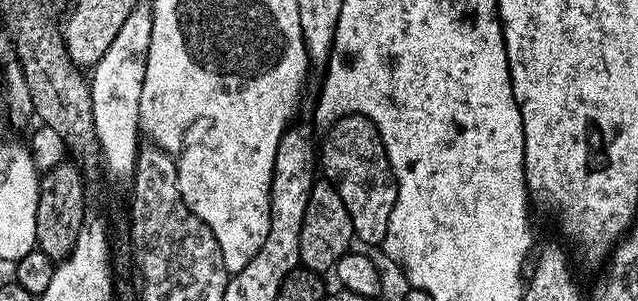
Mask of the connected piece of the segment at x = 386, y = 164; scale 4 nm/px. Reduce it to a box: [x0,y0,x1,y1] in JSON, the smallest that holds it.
[318,115,398,244]

